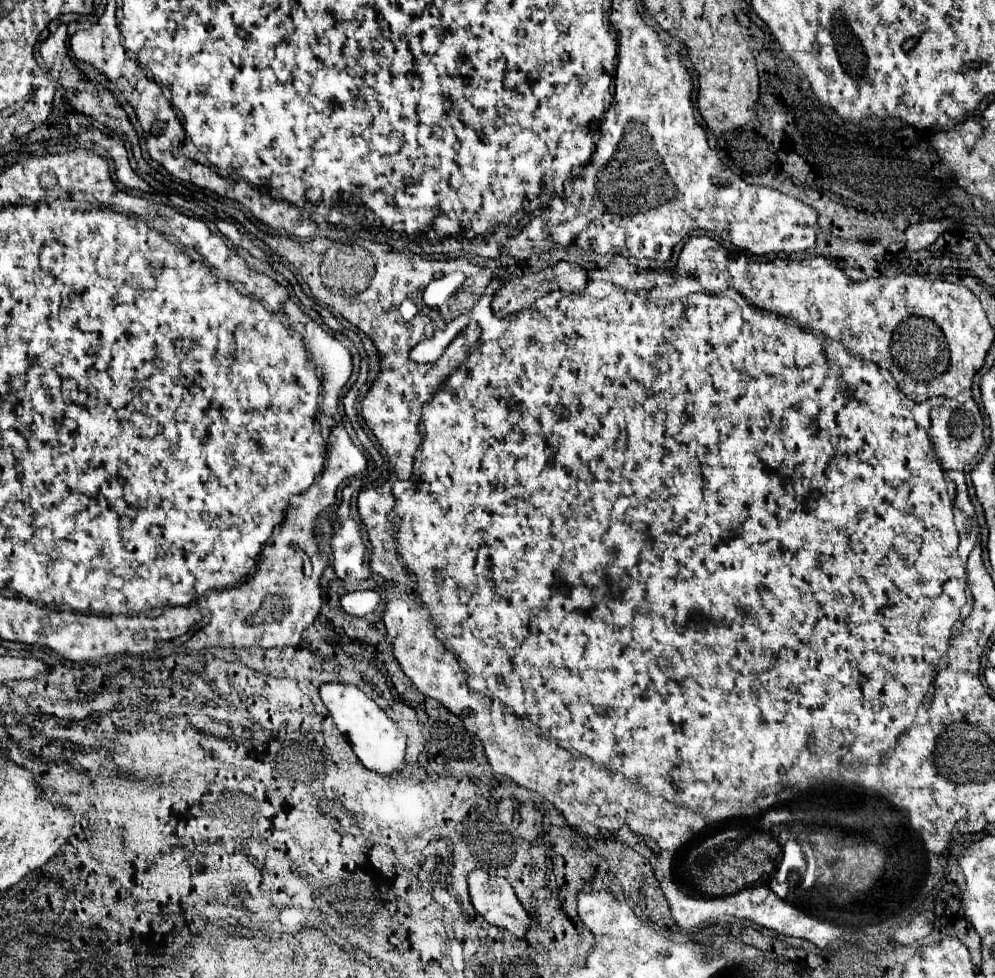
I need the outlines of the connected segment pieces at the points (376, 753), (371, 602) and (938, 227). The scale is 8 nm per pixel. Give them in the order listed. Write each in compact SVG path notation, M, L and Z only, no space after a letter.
M325 683L319 687L319 695L337 729L349 741L353 753L367 769L379 775L401 775L405 765L405 735L373 699L369 699L359 687L343 683Z
M353 591L341 597L341 605L349 615L365 617L375 611L379 605L379 593L377 591Z
M941 219L915 223L905 229L905 247L909 251L919 251L929 247L941 233L945 231L945 223Z

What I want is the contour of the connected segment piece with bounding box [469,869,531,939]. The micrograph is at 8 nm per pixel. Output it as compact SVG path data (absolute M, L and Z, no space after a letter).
M473 869L469 873L469 895L475 911L487 923L507 929L517 939L525 937L531 917L507 879L489 875L483 869Z

